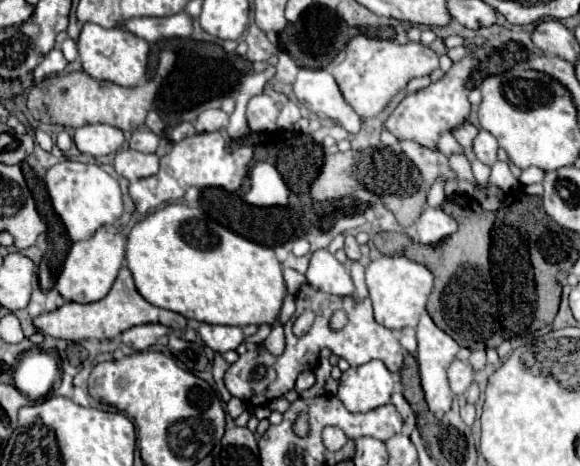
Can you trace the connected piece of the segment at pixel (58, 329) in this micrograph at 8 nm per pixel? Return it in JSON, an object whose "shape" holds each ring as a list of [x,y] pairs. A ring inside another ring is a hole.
{"shape":[[[126,266],[120,268],[120,274],[116,278],[116,282],[112,284],[110,292],[98,300],[98,302],[88,302],[88,304],[76,304],[76,302],[64,302],[60,308],[52,310],[52,312],[44,312],[40,316],[34,318],[34,326],[38,332],[46,334],[46,336],[54,336],[54,338],[62,338],[68,342],[80,342],[86,338],[98,338],[98,340],[112,340],[118,334],[122,334],[124,330],[138,326],[138,324],[148,324],[148,322],[158,322],[164,326],[170,326],[174,330],[184,330],[186,328],[186,318],[182,314],[176,314],[172,310],[164,310],[164,308],[156,308],[154,304],[146,302],[140,292],[134,286],[132,280],[132,272],[128,272]]]}

